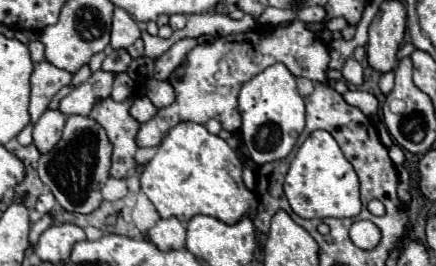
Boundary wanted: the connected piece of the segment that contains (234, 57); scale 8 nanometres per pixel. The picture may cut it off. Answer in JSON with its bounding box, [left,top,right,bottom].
[137,21,329,147]

